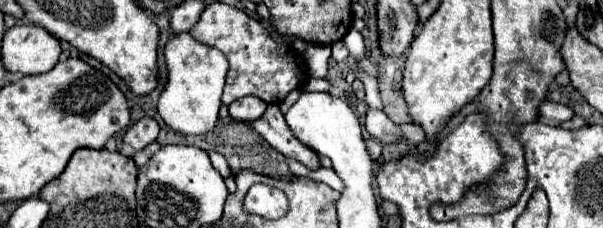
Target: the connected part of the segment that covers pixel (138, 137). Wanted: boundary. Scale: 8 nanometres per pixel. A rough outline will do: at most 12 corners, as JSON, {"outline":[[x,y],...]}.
{"outline":[[150,116],[140,118],[124,134],[134,150],[152,144],[160,128]]}

